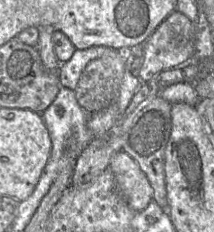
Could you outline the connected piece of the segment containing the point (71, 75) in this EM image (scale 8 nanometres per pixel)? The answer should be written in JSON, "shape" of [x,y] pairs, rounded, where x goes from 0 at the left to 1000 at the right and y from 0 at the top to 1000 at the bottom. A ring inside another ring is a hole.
{"shape":[[[435,198],[416,203],[407,211],[350,211],[327,241],[322,254],[294,263],[294,267],[271,267],[271,289],[266,289],[266,358],[276,366],[290,366],[308,379],[322,379],[341,388],[355,371],[364,332],[393,293],[393,284],[425,259],[463,250],[481,241],[491,228],[523,224],[528,216],[551,216],[551,211],[528,211],[500,198]]]}

